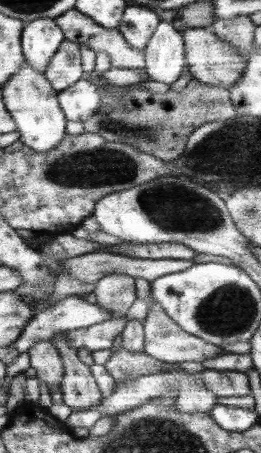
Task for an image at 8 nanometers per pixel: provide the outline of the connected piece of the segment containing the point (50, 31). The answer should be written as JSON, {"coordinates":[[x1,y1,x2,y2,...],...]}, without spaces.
{"coordinates":[[42,18,26,23,22,32,25,62,43,72,64,40,65,34,55,19]]}

